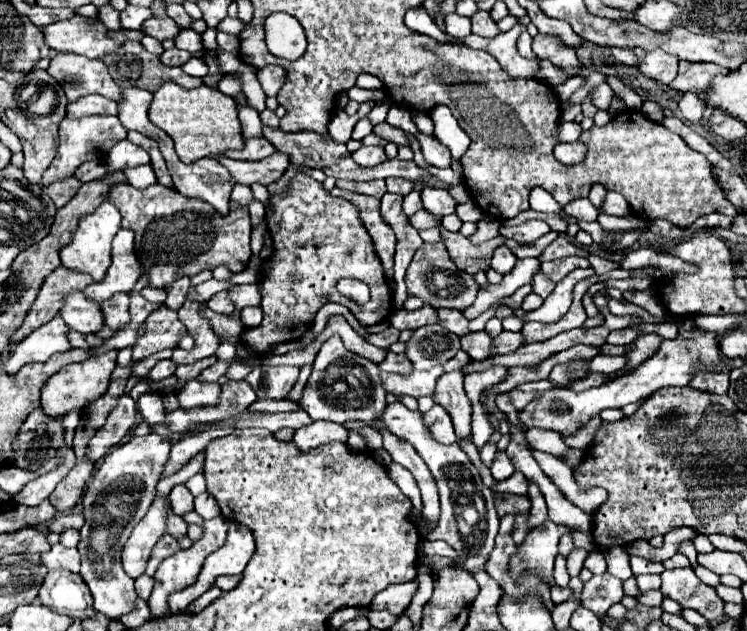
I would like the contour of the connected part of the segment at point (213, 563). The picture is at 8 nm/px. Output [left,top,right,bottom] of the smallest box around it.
[168,522,254,612]

